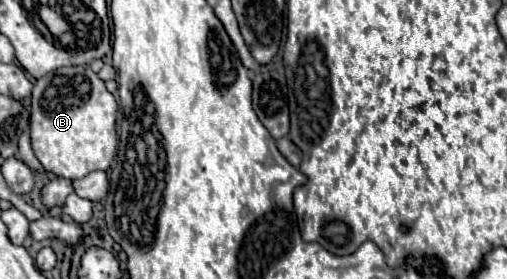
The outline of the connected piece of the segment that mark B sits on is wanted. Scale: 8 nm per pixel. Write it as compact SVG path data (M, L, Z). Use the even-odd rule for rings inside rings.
M89 65L61 67L37 79L33 87L31 145L41 165L65 179L81 179L91 171L107 171L117 151L117 103Z

